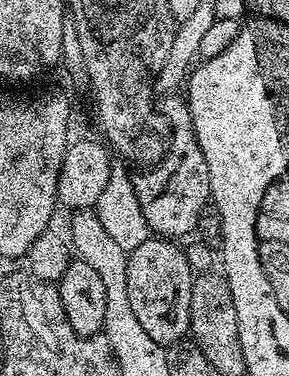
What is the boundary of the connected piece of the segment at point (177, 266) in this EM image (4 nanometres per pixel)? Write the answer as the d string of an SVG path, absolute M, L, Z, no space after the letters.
M151 236L139 244L139 248L128 251L127 260L127 297L131 299L131 308L139 320L143 332L151 336L166 348L182 341L189 334L189 317L191 316L191 288L195 272L187 264L184 249L176 241L166 240L160 236Z

